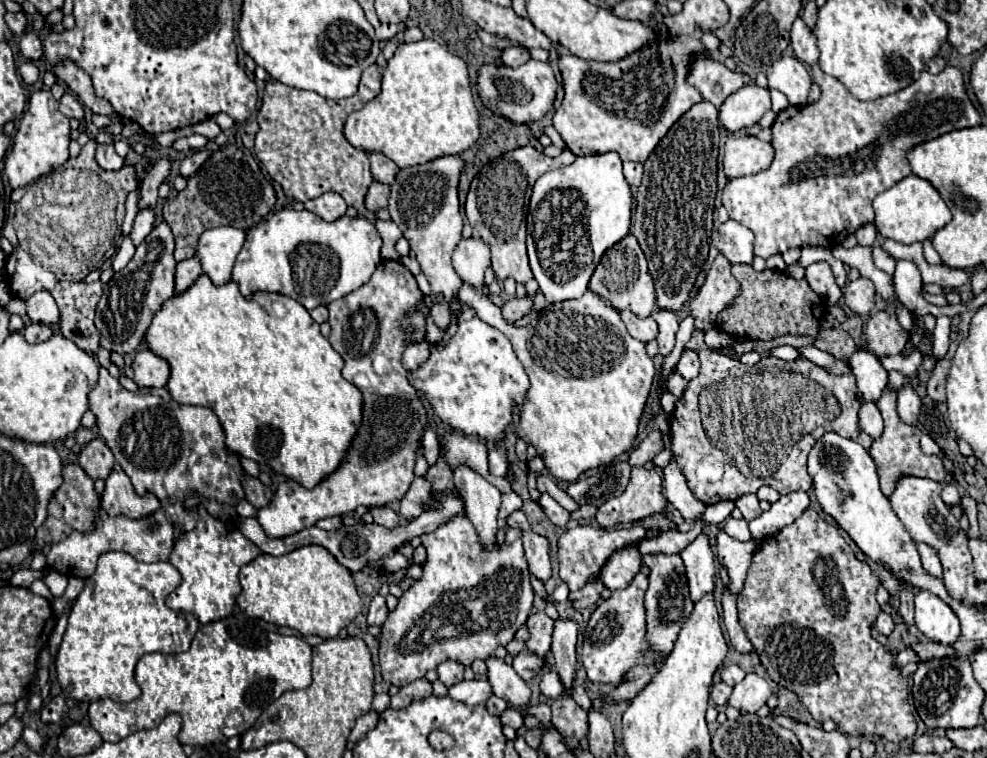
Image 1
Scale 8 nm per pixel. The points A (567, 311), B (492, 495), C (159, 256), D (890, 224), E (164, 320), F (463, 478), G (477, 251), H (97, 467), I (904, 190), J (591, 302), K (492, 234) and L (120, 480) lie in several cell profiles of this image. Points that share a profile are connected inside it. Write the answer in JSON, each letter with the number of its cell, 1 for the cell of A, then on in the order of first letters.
{"A":1,"B":2,"C":3,"D":4,"E":5,"F":2,"G":6,"H":7,"I":4,"J":1,"K":8,"L":9}

